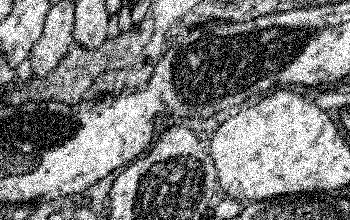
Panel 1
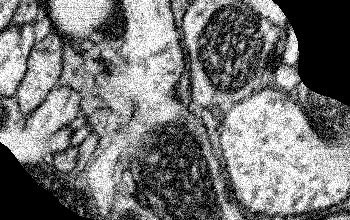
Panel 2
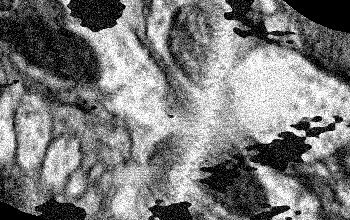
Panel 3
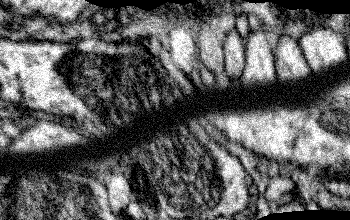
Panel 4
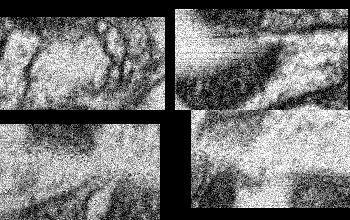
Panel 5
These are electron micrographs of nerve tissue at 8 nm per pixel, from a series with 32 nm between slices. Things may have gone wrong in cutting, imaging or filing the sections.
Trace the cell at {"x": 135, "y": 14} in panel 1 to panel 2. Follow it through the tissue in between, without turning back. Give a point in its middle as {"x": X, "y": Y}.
{"x": 86, "y": 147}

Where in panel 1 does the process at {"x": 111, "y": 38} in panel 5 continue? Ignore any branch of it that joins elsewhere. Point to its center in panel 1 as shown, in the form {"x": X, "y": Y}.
{"x": 112, "y": 3}

